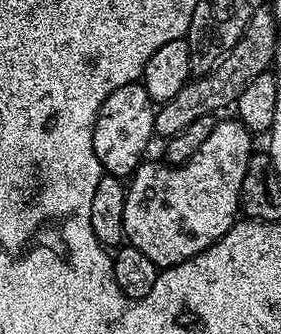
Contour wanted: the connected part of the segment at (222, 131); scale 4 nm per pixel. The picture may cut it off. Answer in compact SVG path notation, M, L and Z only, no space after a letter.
M219 120L209 140L188 162L140 162L126 183L124 239L145 252L155 266L166 268L197 256L225 236L241 214L241 180L245 180L245 168L253 153L251 141L253 135L242 122Z

